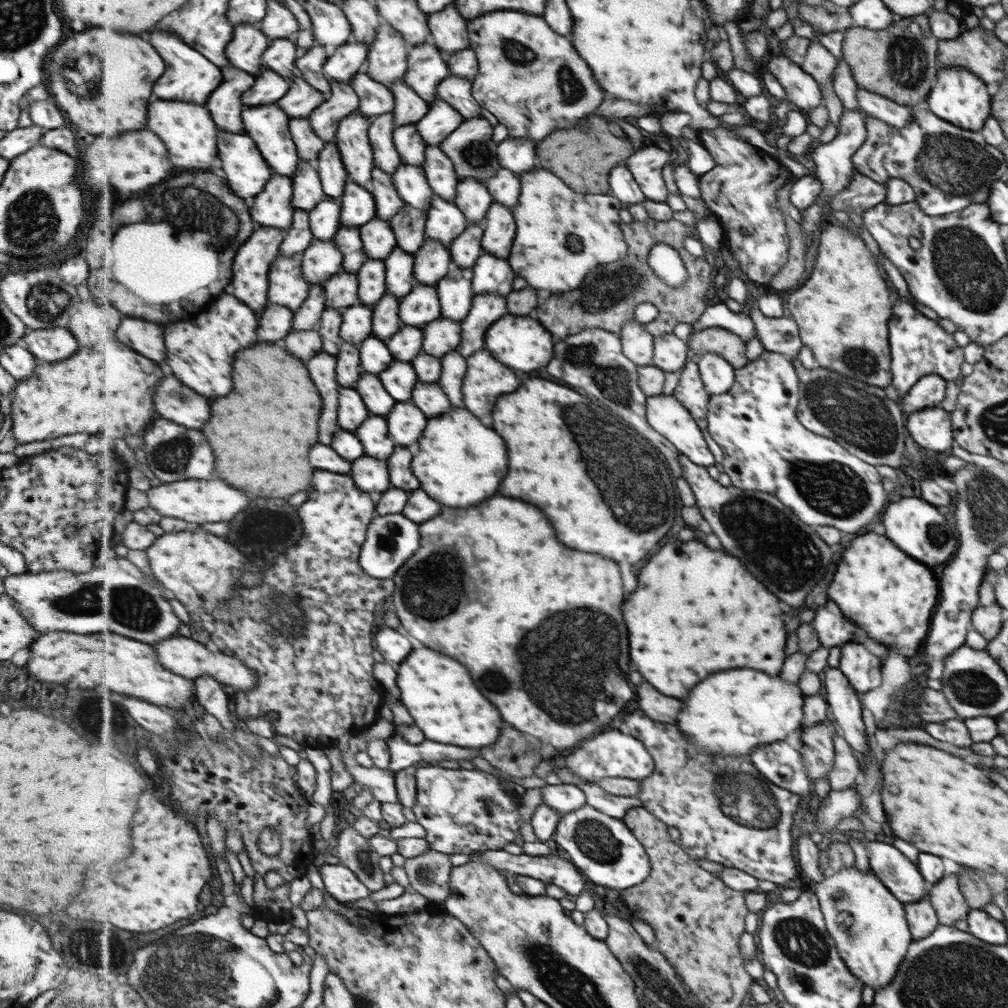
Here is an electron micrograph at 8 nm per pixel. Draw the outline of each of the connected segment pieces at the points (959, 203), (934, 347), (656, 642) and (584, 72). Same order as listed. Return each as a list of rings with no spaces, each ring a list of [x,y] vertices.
[[[855,109],[865,126],[863,145],[851,156],[855,171],[884,185],[892,179],[904,180],[914,192],[914,200],[929,217],[959,212],[973,203],[985,203],[993,182],[1005,172],[1004,154],[981,138],[978,131],[965,130],[937,118],[929,110],[913,109],[913,119],[901,128],[865,115]]]
[[[905,298],[893,300],[893,322],[887,324],[889,346],[891,347],[891,373],[893,388],[899,400],[925,375],[939,375],[947,380],[957,380],[959,366],[963,362],[961,348],[953,342],[951,333],[943,332],[934,320],[921,316]]]
[[[699,540],[667,544],[657,556],[653,556],[639,576],[637,594],[625,600],[623,610],[631,632],[633,662],[639,666],[639,672],[647,682],[667,696],[689,698],[691,690],[699,682],[713,672],[729,668],[755,668],[773,676],[782,669],[785,626],[781,620],[779,600],[765,590],[765,584],[757,580],[739,558],[723,550],[711,550]]]
[[[495,11],[469,20],[468,31],[470,48],[475,49],[480,62],[471,91],[473,98],[509,130],[509,137],[528,138],[538,144],[556,130],[585,123],[585,116],[595,116],[593,112],[605,100],[601,84],[595,80],[591,66],[579,54],[572,38],[553,30],[545,17],[522,11]]]

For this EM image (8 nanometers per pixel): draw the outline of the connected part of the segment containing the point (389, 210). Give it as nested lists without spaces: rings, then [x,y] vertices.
[[[376,167],[372,172],[373,186],[371,190],[377,203],[377,216],[379,220],[390,221],[406,205],[404,198],[399,194],[396,182],[391,173]]]

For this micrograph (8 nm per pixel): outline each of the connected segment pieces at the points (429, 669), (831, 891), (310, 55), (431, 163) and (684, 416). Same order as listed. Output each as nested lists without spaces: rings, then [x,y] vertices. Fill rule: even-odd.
[[[419,648],[397,668],[398,689],[403,692],[401,702],[409,708],[417,726],[427,734],[427,740],[463,748],[483,748],[499,738],[503,716],[475,686],[467,666],[437,650]]]
[[[855,865],[841,867],[838,871],[827,871],[814,884],[814,892],[817,898],[821,898],[821,910],[825,910],[825,922],[829,922],[829,934],[833,934],[834,942],[837,942],[836,949],[841,950],[841,958],[845,966],[862,983],[870,986],[874,992],[883,989],[895,976],[898,964],[906,955],[907,947],[912,944],[911,932],[908,930],[907,915],[903,910],[903,903],[898,901],[885,888],[884,883],[877,878],[871,870],[857,870]]]
[[[317,45],[310,48],[307,52],[301,54],[296,60],[296,65],[303,78],[315,88],[315,90],[325,94],[325,99],[332,96],[331,81],[326,78],[324,66],[327,62],[327,50],[325,46]]]
[[[428,146],[424,169],[431,188],[445,200],[453,201],[458,196],[460,183],[455,163],[440,146]]]
[[[674,394],[648,397],[648,421],[693,462],[706,467],[717,463],[696,418]]]

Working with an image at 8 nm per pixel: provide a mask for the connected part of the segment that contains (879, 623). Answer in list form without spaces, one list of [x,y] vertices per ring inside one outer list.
[[[863,534],[841,554],[827,596],[839,606],[843,616],[853,620],[857,628],[865,630],[869,638],[887,648],[895,646],[909,658],[927,634],[929,616],[937,602],[939,588],[929,568],[903,554],[885,536]]]

